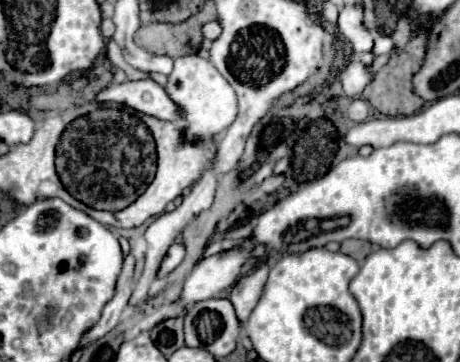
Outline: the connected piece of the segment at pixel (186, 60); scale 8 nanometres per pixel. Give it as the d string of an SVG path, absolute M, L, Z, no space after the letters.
M199 54L181 56L181 58L175 60L175 66L173 66L173 72L169 74L165 90L171 96L171 100L183 110L183 120L187 122L185 136L189 140L197 140L197 138L205 140L205 138L219 136L237 118L235 90L215 70L215 66L207 58L203 58Z

